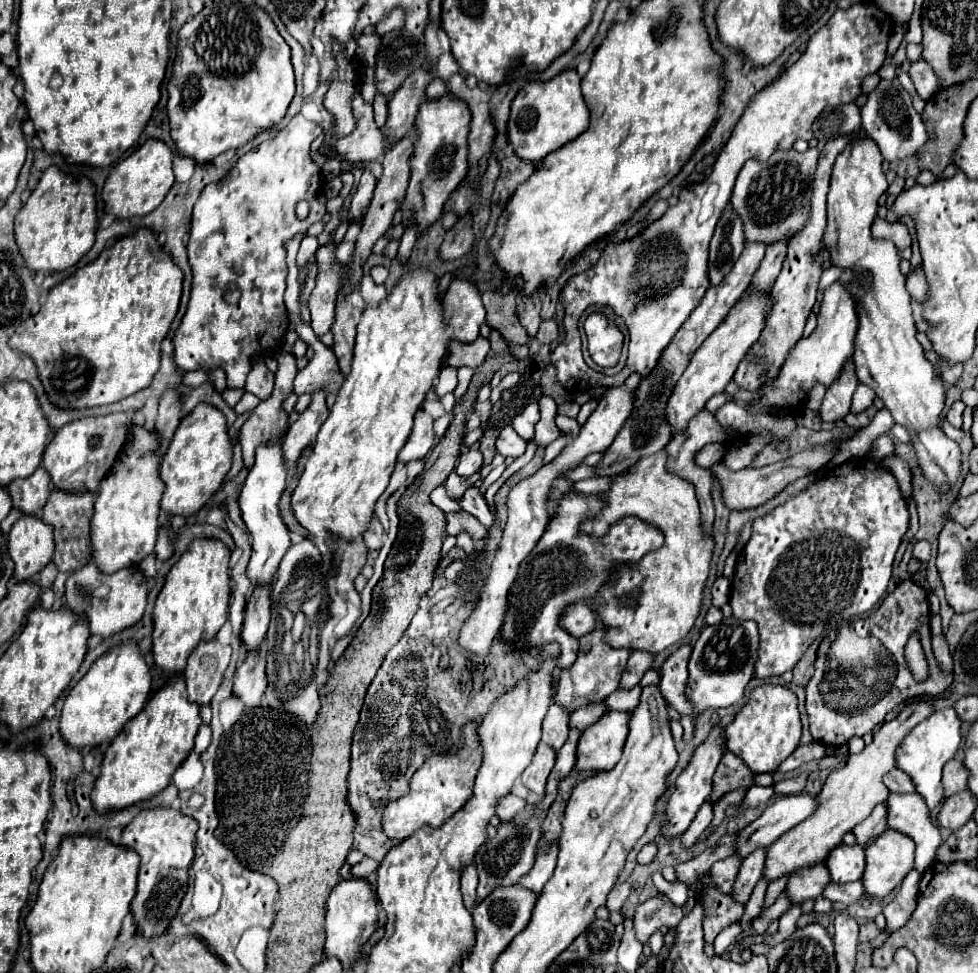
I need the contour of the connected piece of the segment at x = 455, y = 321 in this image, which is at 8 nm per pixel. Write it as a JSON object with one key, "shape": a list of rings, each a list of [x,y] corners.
{"shape":[[[455,279],[445,293],[445,317],[453,327],[453,339],[471,343],[485,321],[485,307],[475,281]]]}

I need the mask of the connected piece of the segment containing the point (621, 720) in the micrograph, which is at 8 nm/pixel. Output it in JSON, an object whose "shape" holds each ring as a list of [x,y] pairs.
{"shape":[[[609,711],[595,725],[581,733],[577,745],[577,769],[609,771],[621,759],[621,751],[627,739],[629,713]]]}

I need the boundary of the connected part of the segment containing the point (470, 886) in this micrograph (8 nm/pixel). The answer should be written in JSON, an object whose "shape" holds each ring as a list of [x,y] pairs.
{"shape":[[[465,867],[465,873],[461,875],[461,893],[467,911],[473,911],[475,907],[475,889],[477,889],[477,871],[475,867]]]}

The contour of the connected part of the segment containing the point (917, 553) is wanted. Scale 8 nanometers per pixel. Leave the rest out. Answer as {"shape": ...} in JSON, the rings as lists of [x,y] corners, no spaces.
{"shape":[[[917,541],[913,547],[913,557],[927,563],[931,557],[931,543],[929,541]]]}

